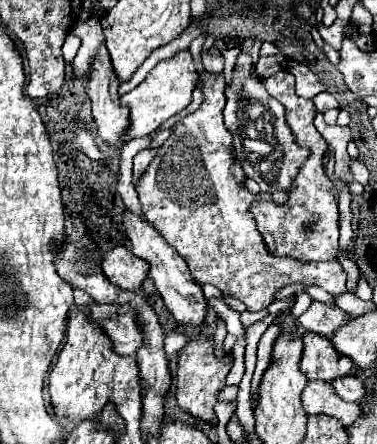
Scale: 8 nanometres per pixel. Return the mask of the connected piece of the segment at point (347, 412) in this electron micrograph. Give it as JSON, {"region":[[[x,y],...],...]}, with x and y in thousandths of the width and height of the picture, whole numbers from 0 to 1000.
{"region":[[[820,858],[798,885],[798,903],[814,935],[862,930],[873,939],[894,939],[915,962],[920,953],[942,953],[952,939],[952,912],[915,908],[889,885],[878,885],[878,867],[857,858]]]}

